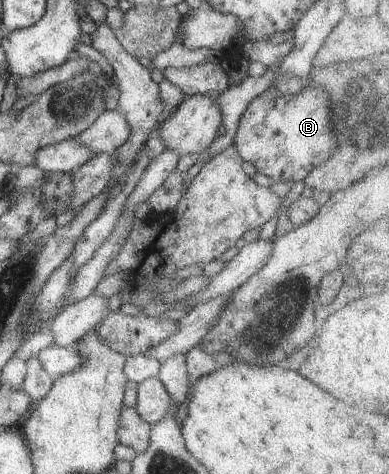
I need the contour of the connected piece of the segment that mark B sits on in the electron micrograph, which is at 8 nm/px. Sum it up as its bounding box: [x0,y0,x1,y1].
[234,82,337,182]

